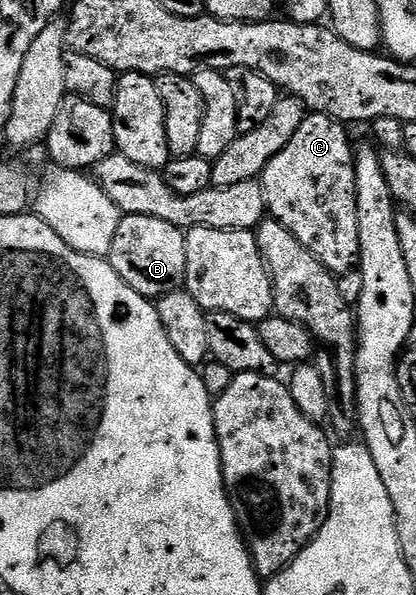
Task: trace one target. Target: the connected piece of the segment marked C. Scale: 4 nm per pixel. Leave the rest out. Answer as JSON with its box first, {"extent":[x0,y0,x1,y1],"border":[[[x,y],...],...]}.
{"extent":[259,112,360,278],"border":[[[313,112],[306,115],[303,126],[295,130],[295,138],[267,162],[265,171],[259,177],[259,183],[265,191],[267,212],[272,219],[279,221],[323,266],[334,276],[340,278],[354,271],[360,265],[359,250],[359,214],[357,213],[357,161],[355,159],[355,144],[349,141],[346,125],[331,118],[323,112]]]}

